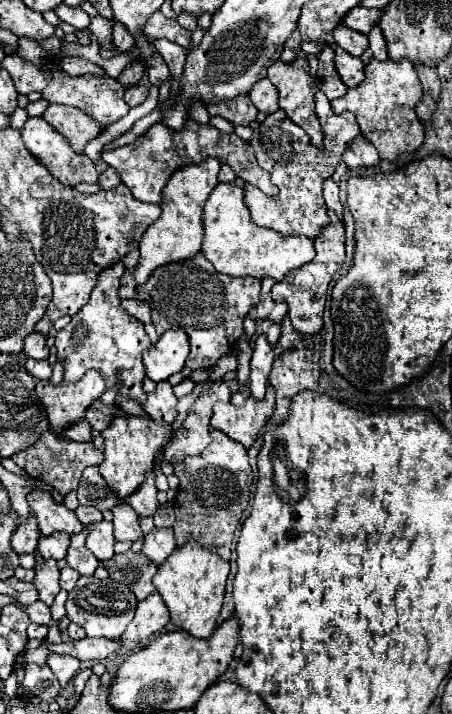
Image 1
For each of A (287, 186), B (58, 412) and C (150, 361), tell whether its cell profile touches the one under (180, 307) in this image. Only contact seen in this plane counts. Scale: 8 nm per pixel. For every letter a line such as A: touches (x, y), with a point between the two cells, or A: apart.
A: apart
B: apart
C: touches (186, 335)

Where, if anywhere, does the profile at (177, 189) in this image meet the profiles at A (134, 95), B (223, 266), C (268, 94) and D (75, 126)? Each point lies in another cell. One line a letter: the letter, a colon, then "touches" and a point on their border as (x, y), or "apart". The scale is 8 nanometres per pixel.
A: apart
B: touches (202, 214)
C: apart
D: apart

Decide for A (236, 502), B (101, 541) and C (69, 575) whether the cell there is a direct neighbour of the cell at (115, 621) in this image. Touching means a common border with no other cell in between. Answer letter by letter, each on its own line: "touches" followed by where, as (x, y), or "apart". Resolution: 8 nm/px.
A: apart
B: apart
C: touches (75, 583)

